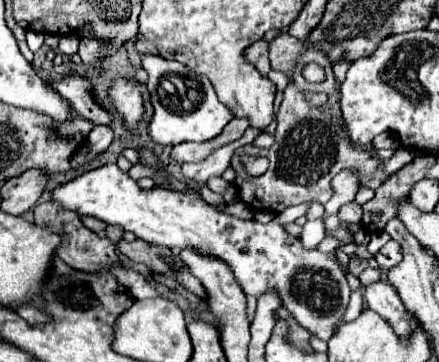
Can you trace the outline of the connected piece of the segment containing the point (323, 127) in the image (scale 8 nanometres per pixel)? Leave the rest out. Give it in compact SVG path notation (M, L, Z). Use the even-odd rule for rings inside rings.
M308 48L302 58L298 58L296 70L294 70L294 82L284 90L284 100L280 104L280 112L276 116L278 130L276 130L276 142L272 148L262 150L256 146L244 146L244 150L237 150L232 158L232 168L236 170L236 188L240 192L240 200L246 202L252 210L272 210L272 212L282 212L288 206L302 204L302 202L320 202L326 204L334 190L332 190L332 178L342 170L356 170L358 174L358 186L366 186L376 190L388 174L380 170L380 160L374 158L372 154L372 144L360 148L360 146L350 146L348 134L342 126L340 118L340 108L338 108L340 92L336 90L336 80L332 74L332 66L328 58L318 52ZM314 62L326 70L326 80L320 84L308 84L306 78L302 78L302 68ZM302 90L310 92L324 92L328 94L328 102L324 106L308 106L304 102L304 96L300 94ZM242 154L250 156L266 156L270 160L268 170L262 176L250 176L242 164Z

